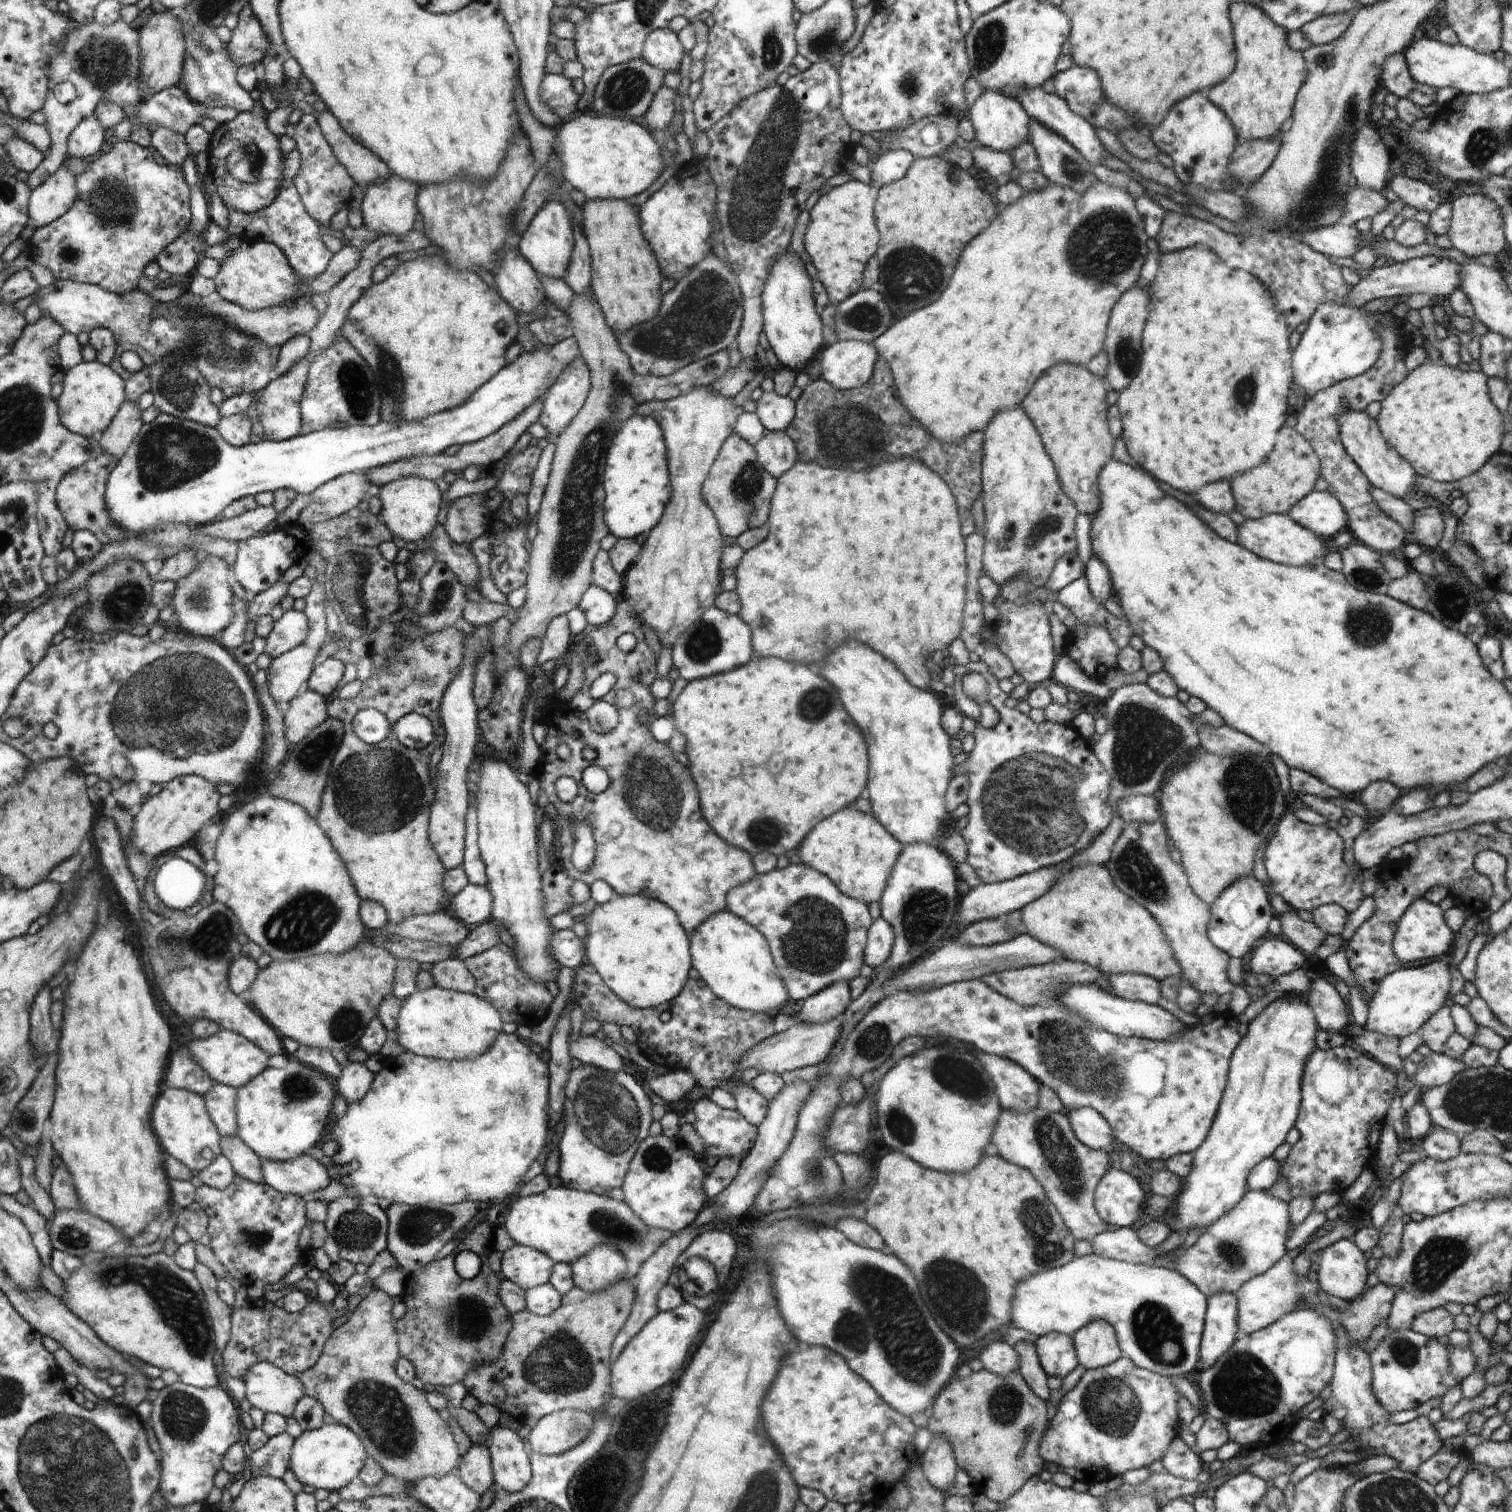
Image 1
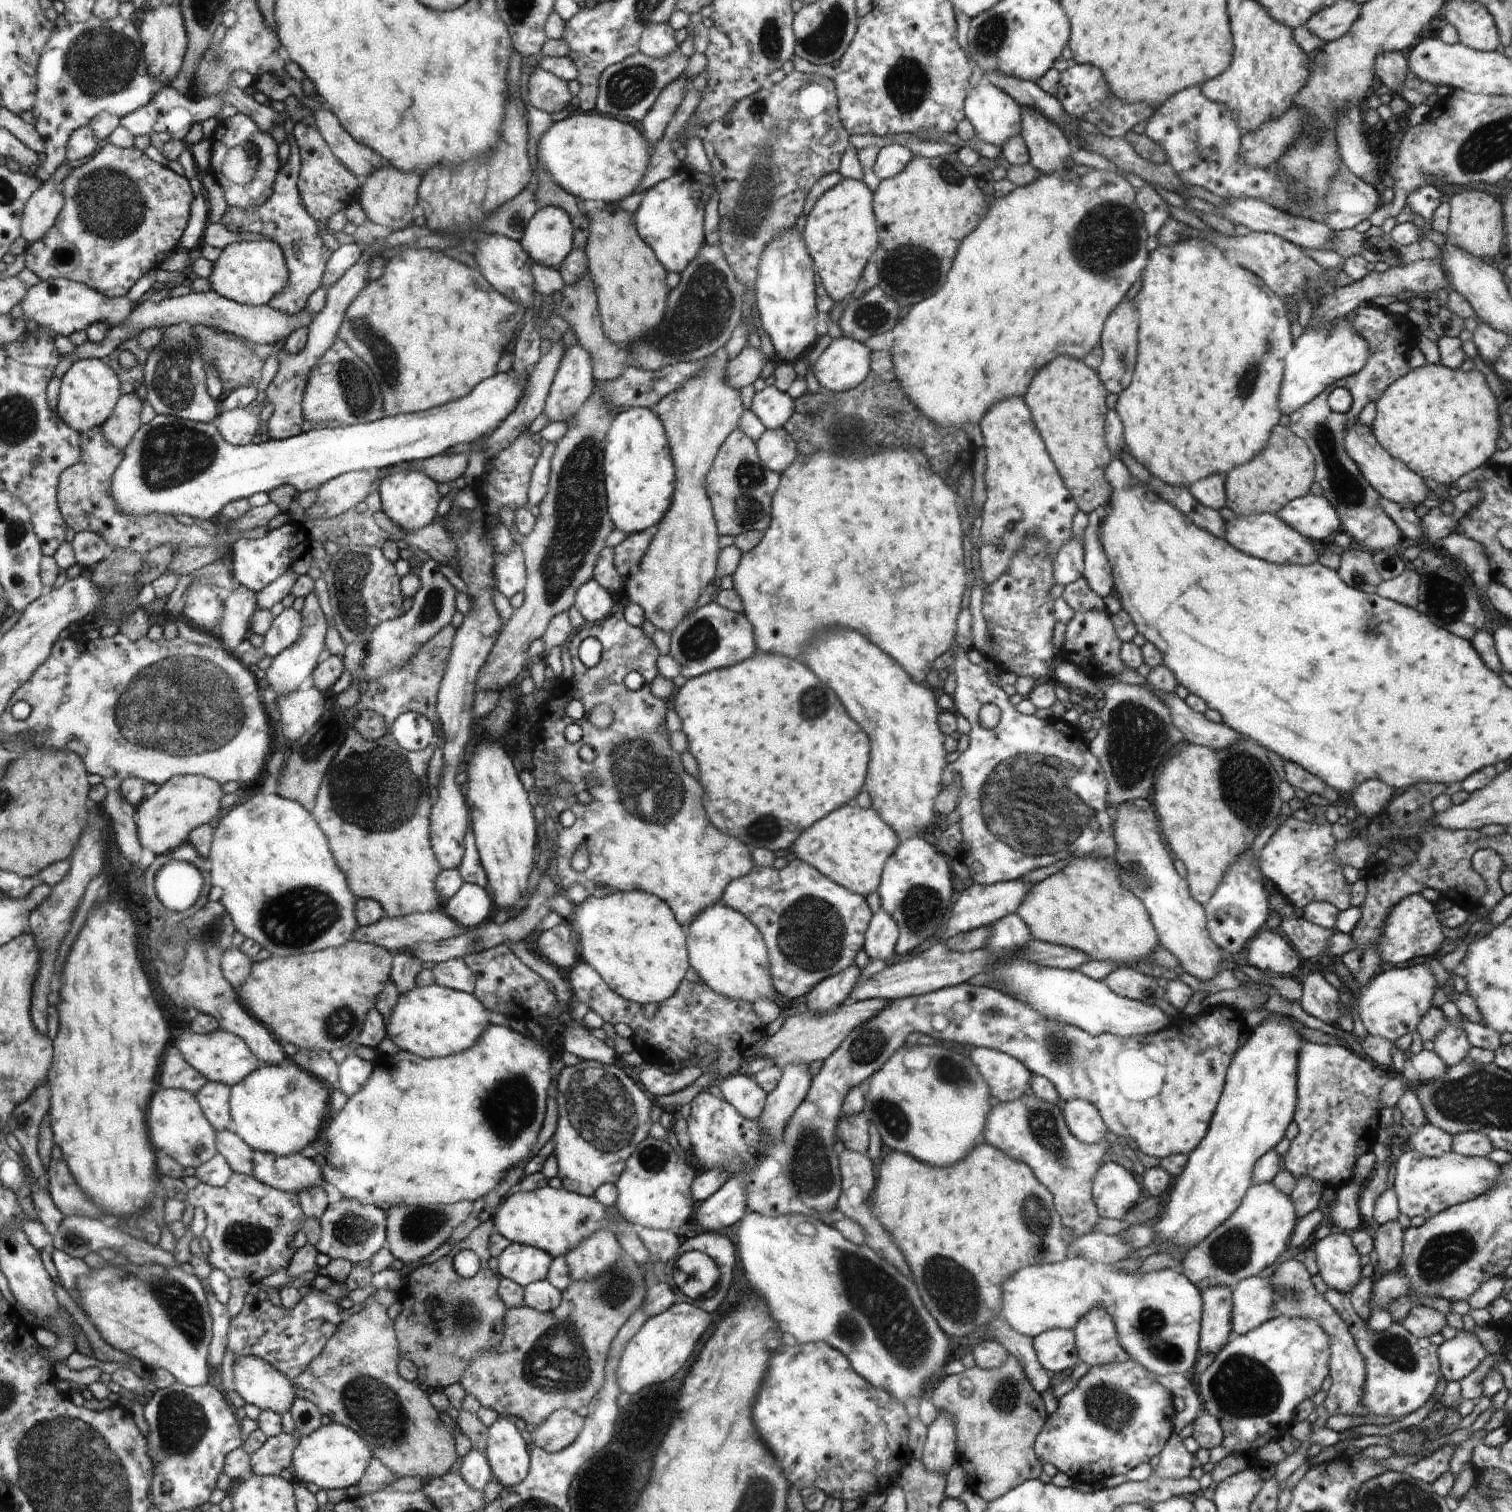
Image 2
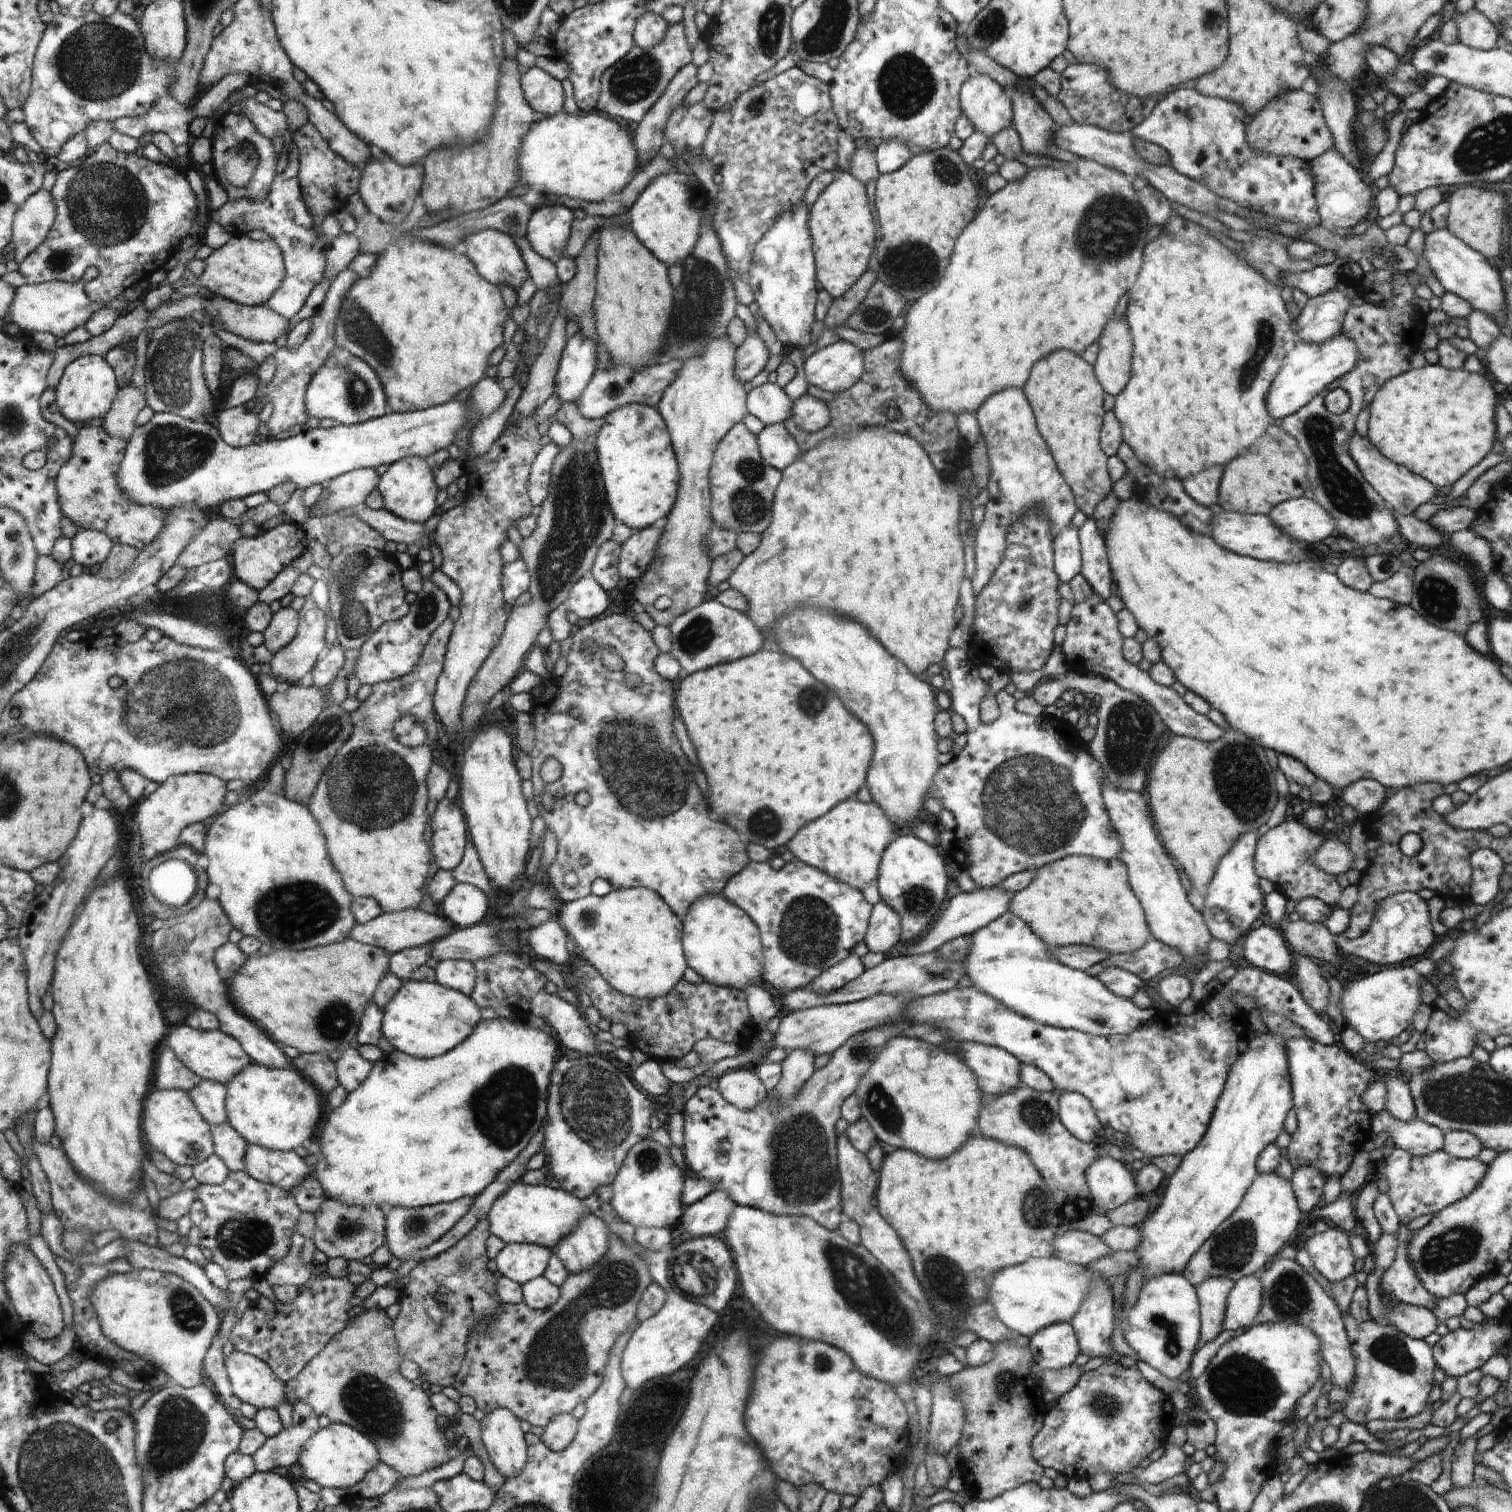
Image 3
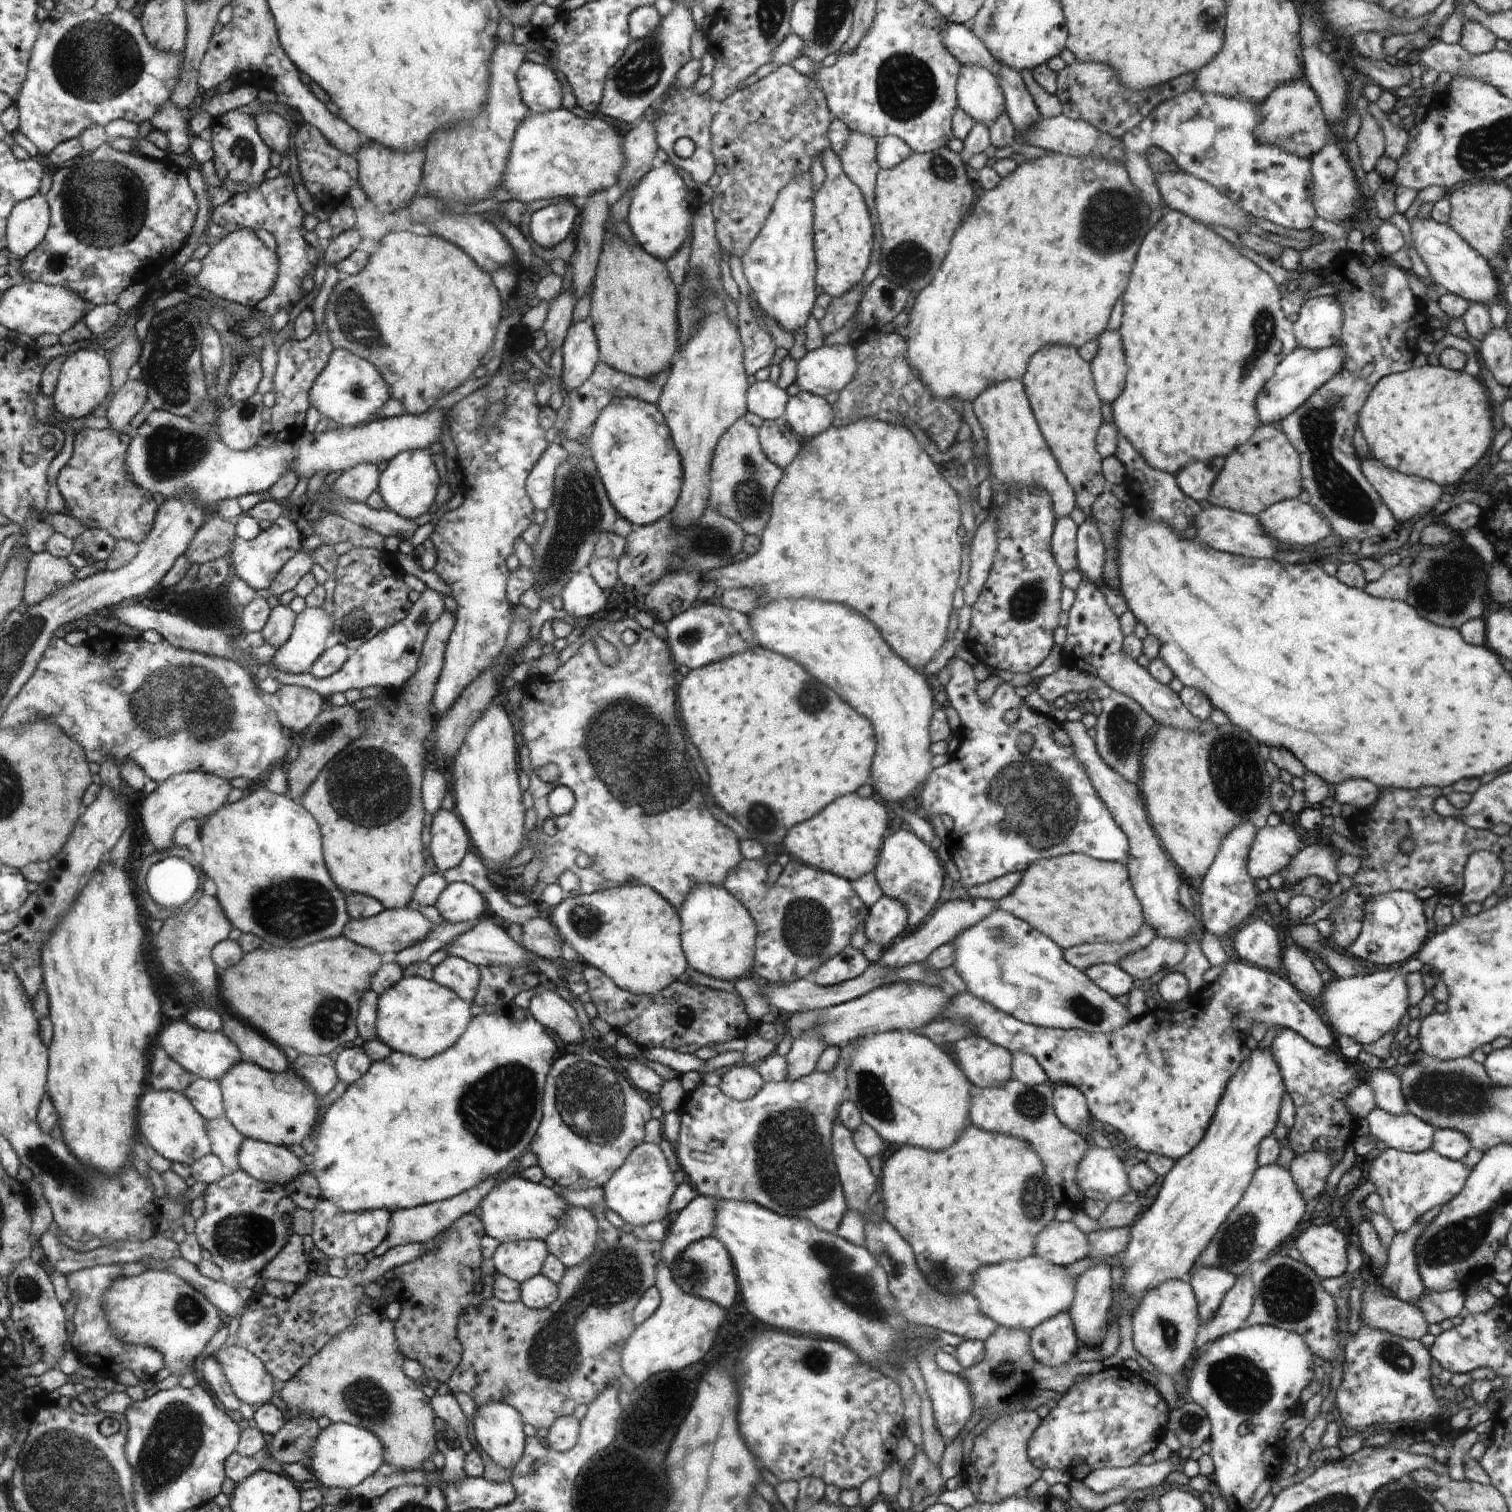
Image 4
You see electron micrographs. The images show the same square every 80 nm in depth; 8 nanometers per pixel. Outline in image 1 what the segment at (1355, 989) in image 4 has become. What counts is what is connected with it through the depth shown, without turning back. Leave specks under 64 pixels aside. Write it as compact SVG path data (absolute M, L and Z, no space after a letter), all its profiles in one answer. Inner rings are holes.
M1436 959L1419 967L1402 967L1385 976L1368 1004L1366 1024L1368 1030L1398 1038L1418 1032L1421 1026L1444 1006L1448 995L1452 997L1450 994L1452 971L1449 965Z

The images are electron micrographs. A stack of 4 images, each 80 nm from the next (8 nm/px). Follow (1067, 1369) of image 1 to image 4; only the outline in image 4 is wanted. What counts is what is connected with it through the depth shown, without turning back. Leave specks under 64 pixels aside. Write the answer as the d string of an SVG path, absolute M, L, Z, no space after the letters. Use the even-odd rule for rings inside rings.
M1067 1312L1058 1313L1039 1324L1030 1337L1032 1356L1039 1363L1059 1367L1076 1358L1080 1340Z

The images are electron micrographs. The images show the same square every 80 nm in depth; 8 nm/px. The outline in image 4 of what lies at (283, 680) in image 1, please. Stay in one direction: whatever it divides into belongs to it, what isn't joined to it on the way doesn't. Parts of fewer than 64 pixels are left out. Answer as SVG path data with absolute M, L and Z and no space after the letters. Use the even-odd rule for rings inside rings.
M306 604L305 609L296 615L294 632L287 643L282 647L276 649L273 659L270 664L274 670L281 671L282 673L310 673L311 668L326 651L324 642L332 632L334 627L331 615L322 609L322 607L311 607Z

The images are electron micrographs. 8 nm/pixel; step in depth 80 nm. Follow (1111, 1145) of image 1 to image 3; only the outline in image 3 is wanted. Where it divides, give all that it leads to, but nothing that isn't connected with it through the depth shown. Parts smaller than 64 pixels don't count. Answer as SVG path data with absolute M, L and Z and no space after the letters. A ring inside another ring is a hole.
M1078 1093L1058 1094L1059 1117L1062 1124L1078 1140L1093 1142L1099 1140L1103 1130L1089 1100Z

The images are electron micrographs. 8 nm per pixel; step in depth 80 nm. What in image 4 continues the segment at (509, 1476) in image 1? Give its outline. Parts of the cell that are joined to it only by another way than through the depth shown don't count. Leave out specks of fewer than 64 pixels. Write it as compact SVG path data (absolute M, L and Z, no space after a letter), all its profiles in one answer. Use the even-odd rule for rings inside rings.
M495 1401L484 1406L477 1406L477 1412L472 1416L474 1436L482 1450L496 1463L505 1469L512 1469L519 1464L524 1455L524 1432L520 1413L505 1402Z

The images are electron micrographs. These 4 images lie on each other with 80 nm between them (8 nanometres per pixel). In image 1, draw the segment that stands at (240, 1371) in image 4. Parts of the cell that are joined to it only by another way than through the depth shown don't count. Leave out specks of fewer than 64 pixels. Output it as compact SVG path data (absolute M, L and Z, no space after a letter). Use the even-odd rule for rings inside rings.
M260 1361L242 1376L246 1399L264 1413L278 1413L284 1418L294 1416L296 1403L306 1395L302 1381L274 1364Z

